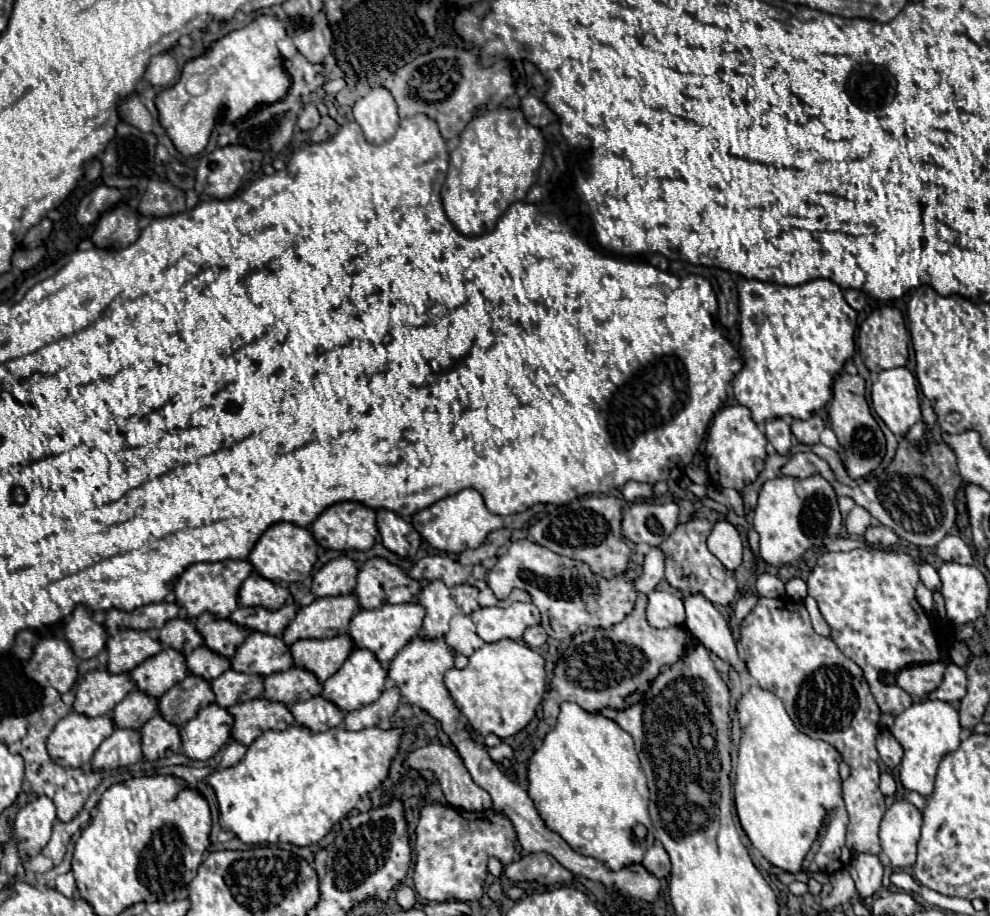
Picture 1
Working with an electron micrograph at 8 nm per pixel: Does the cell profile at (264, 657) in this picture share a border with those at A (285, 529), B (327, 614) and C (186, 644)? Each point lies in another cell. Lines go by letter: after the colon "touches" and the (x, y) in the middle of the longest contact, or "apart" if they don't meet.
A: apart
B: touches (285, 641)
C: apart

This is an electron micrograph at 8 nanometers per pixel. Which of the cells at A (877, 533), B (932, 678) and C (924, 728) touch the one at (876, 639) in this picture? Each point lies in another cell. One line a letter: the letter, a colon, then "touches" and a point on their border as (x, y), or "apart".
A: touches (883, 548)
B: touches (905, 667)
C: touches (905, 709)

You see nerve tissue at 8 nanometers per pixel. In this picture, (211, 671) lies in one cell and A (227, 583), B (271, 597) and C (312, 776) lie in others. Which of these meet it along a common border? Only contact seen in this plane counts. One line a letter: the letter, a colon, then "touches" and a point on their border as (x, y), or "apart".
A: apart
B: apart
C: apart

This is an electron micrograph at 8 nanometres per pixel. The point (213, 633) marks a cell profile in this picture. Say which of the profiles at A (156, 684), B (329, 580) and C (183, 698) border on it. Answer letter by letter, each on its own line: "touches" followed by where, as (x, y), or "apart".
A: apart
B: apart
C: apart

